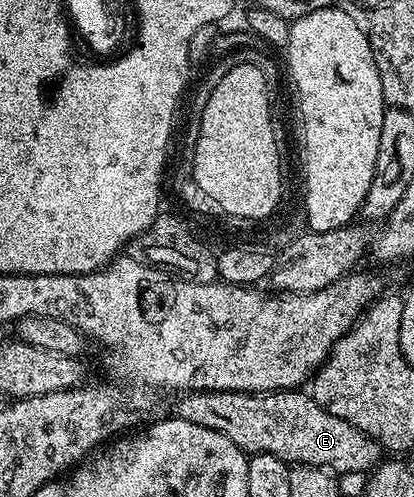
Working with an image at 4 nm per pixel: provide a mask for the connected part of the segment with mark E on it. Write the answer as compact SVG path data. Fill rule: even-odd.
M296 389L293 391L272 391L270 393L248 393L245 391L191 391L184 394L183 399L179 403L178 418L185 421L193 421L193 425L205 425L205 429L213 429L217 433L221 433L225 437L229 437L229 441L233 441L233 445L237 445L242 451L246 451L248 456L252 455L272 455L280 459L282 463L288 465L302 465L305 467L322 467L332 473L343 475L359 475L370 472L379 466L381 462L381 448L376 439L370 439L365 433L361 433L353 425L349 425L349 421L341 421L341 417L333 417L333 413L325 413L325 409L321 409L321 405L317 405L317 401L313 401L310 394L306 390Z

